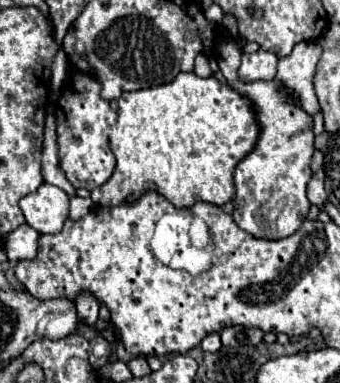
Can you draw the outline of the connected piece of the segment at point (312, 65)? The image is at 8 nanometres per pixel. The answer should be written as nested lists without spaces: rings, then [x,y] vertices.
[[[303,41],[295,45],[291,55],[279,59],[277,65],[277,79],[299,95],[301,107],[309,115],[315,115],[319,111],[319,101],[313,91],[313,77],[321,59],[321,51],[323,49],[319,41]]]

